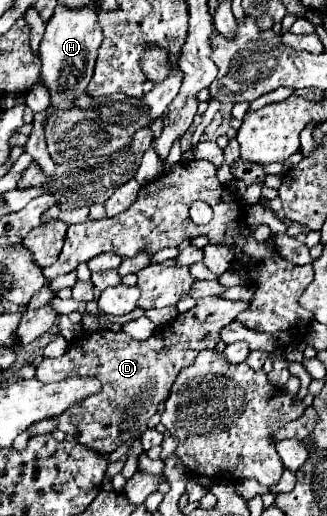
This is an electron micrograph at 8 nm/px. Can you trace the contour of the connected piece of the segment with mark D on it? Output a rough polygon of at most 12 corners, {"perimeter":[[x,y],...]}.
{"perimeter":[[200,298],[148,340],[96,330],[36,368],[102,390],[50,418],[110,454],[248,302]]}

